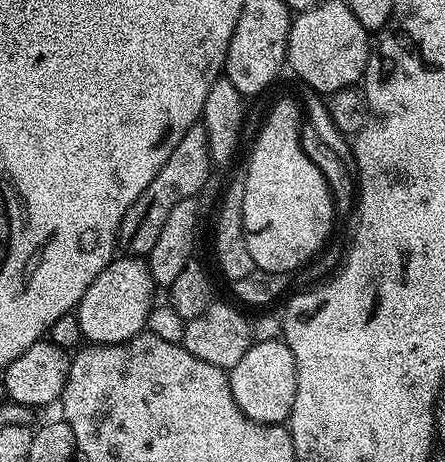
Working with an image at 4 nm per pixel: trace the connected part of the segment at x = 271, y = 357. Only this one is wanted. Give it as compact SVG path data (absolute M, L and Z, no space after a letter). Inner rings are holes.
M285 340L254 341L244 359L240 359L240 363L236 363L236 367L229 370L228 376L232 395L249 421L256 421L259 425L277 425L289 418L292 403L296 399L298 380L296 359L286 346Z

